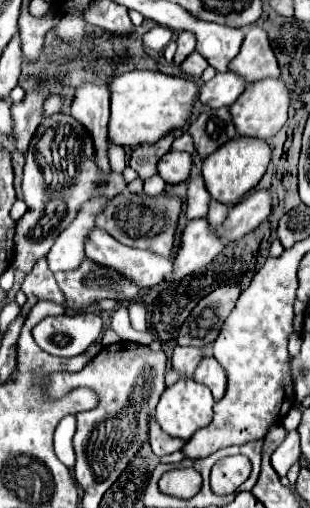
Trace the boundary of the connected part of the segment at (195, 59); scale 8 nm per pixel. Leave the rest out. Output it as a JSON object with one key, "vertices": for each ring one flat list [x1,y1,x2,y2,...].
{"vertices":[[193,51,183,63,181,63,181,71,187,75,187,77,201,77,201,73,205,71,209,63,205,61,205,57,201,57,197,51]]}

